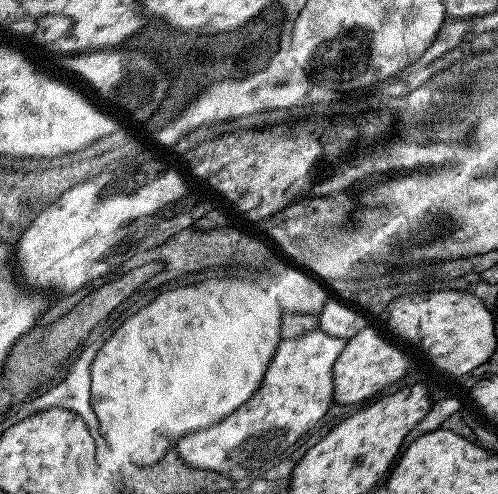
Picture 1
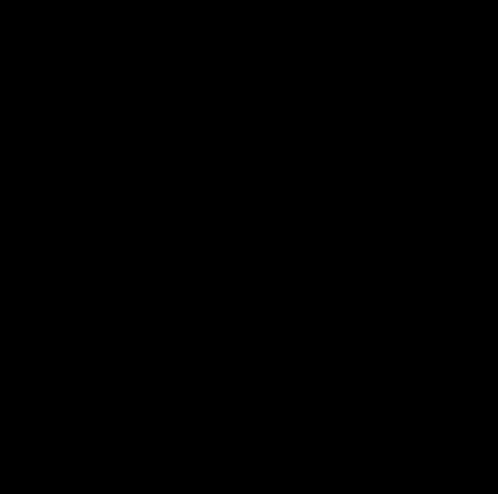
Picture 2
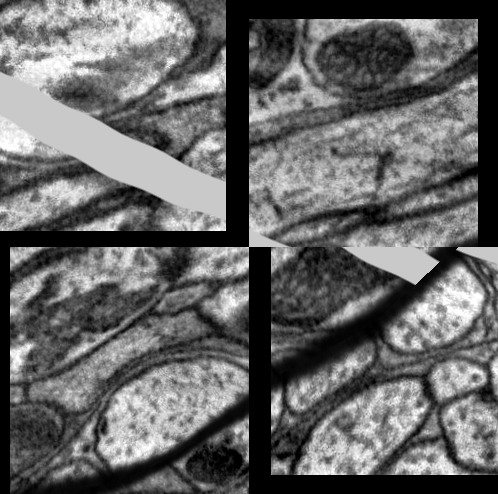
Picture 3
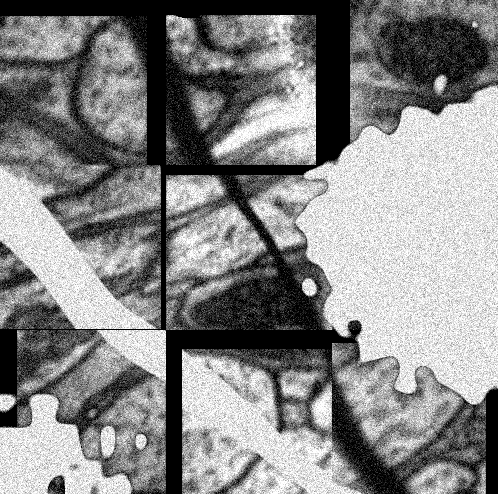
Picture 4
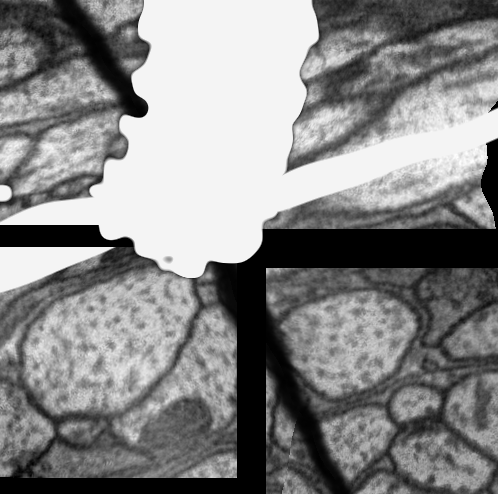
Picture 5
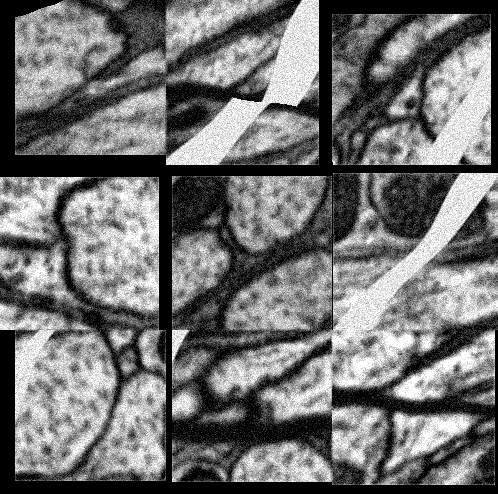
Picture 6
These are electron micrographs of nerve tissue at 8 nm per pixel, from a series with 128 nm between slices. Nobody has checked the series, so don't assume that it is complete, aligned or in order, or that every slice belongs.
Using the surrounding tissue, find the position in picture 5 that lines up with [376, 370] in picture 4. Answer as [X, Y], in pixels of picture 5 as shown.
[345, 305]

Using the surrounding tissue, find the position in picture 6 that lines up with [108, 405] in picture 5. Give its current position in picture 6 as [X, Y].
[54, 461]

